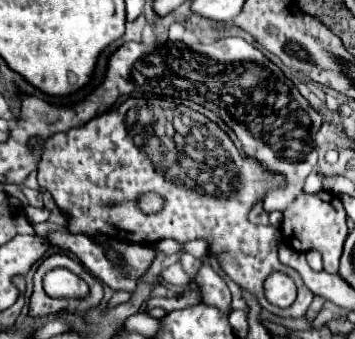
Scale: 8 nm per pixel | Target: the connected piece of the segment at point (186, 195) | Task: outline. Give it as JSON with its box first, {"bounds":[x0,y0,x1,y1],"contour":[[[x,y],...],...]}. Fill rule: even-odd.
{"bounds":[38,99,314,317],"contour":[[[126,99],[122,105],[94,117],[90,123],[82,127],[48,137],[42,143],[42,153],[38,161],[38,183],[40,189],[52,195],[60,213],[66,215],[70,233],[104,233],[110,239],[148,243],[148,245],[158,243],[162,239],[174,239],[178,243],[186,243],[204,237],[210,241],[210,257],[216,257],[220,261],[220,267],[226,271],[226,275],[232,281],[236,281],[240,287],[248,289],[266,311],[282,317],[302,317],[312,303],[314,295],[302,283],[300,275],[278,261],[278,231],[274,227],[252,225],[248,221],[248,211],[252,203],[260,201],[266,191],[282,187],[284,185],[282,177],[270,175],[268,171],[258,167],[254,159],[244,157],[228,139],[227,133],[216,123],[208,121],[206,117],[198,115],[196,111],[184,105],[162,101],[156,107],[156,101],[146,103],[144,99]],[[146,191],[156,191],[166,199],[166,205],[160,213],[144,215],[138,211],[136,199]],[[272,271],[286,273],[296,283],[298,297],[286,309],[278,309],[276,305],[268,303],[268,299],[264,297],[262,283]]]}

